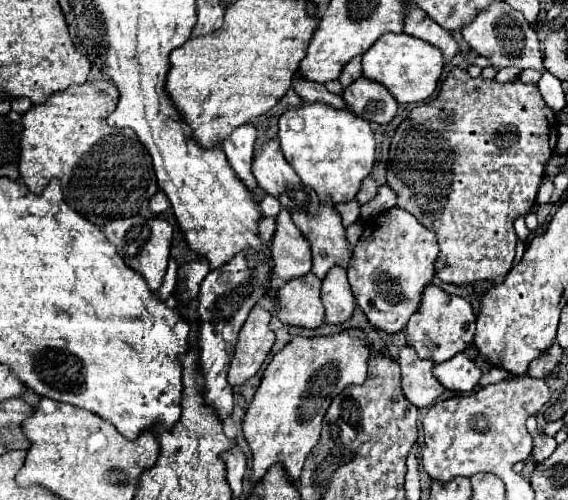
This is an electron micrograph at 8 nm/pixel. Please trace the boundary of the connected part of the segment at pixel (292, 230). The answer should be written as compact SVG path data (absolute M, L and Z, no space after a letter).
M281 209L277 215L277 227L271 241L273 279L275 287L293 277L301 277L311 271L311 249L307 239L291 221L291 213Z

